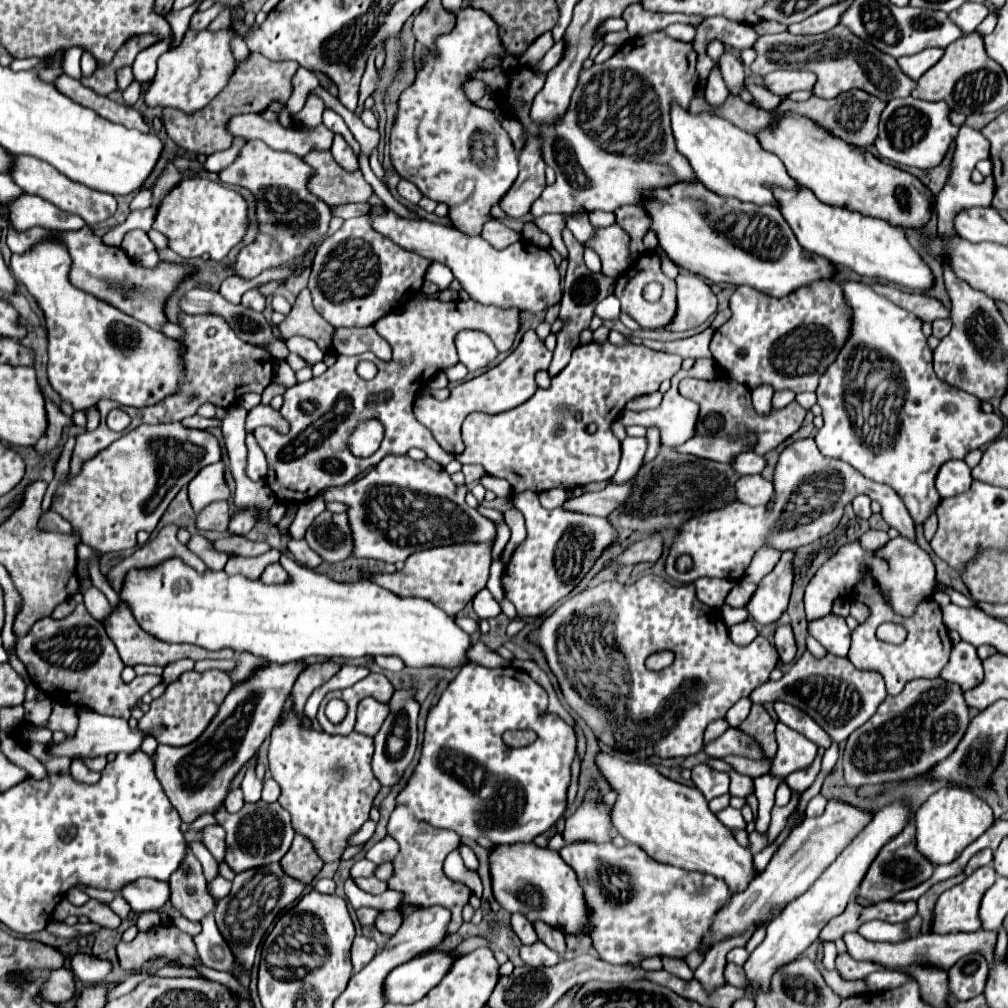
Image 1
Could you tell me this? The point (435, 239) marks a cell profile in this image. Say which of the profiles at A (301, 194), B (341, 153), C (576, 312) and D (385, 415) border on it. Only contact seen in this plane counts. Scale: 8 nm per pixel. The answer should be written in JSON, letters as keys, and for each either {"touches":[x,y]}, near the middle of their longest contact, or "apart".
{"A":"apart","B":"apart","C":{"touches":[562,292]},"D":{"touches":[494,306]}}

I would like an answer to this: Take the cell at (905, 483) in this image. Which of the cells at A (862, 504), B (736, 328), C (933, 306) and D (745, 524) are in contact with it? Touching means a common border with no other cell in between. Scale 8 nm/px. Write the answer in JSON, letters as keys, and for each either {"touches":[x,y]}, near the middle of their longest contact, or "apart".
{"A":"apart","B":{"touches":[847,339]},"C":{"touches":[896,304]},"D":{"touches":[867,478]}}

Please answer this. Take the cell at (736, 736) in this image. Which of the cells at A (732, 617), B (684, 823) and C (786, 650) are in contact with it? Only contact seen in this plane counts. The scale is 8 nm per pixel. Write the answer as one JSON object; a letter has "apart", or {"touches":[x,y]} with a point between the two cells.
{"A":"apart","B":"apart","C":"apart"}

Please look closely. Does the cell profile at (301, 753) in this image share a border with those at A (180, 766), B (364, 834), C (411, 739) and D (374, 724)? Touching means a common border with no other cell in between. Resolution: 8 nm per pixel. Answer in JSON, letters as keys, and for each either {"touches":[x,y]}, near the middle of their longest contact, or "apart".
{"A":{"touches":[283,705]},"B":{"touches":[358,830]},"C":{"touches":[371,761]},"D":{"touches":[362,733]}}

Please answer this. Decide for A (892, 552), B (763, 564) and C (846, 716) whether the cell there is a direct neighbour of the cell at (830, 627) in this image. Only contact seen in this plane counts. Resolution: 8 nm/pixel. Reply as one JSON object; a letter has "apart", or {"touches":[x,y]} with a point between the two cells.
{"A":{"touches":[819,617]},"B":"apart","C":{"touches":[837,655]}}

